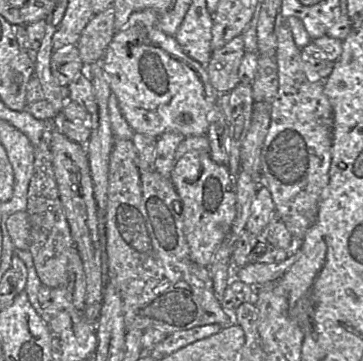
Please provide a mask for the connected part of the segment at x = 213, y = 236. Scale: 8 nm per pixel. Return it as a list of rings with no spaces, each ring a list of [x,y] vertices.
[[[190,152],[174,164],[171,181],[181,202],[184,236],[191,259],[207,268],[236,215],[236,193],[227,167],[215,163],[208,153]]]

